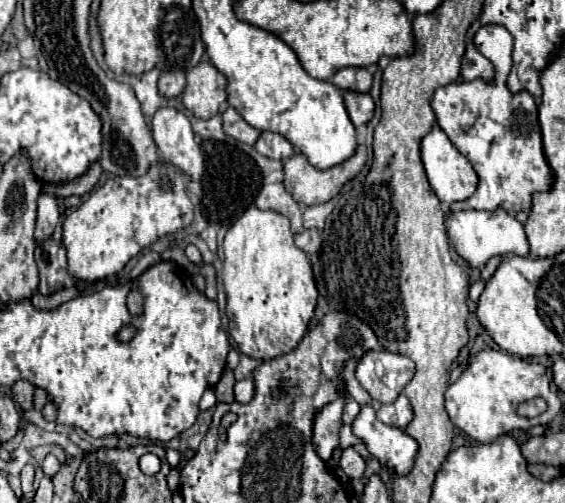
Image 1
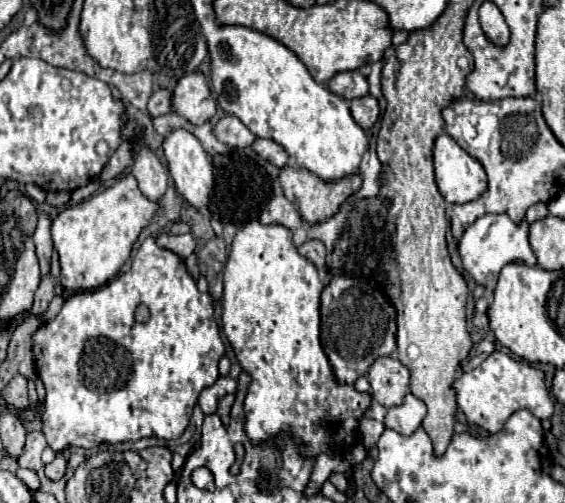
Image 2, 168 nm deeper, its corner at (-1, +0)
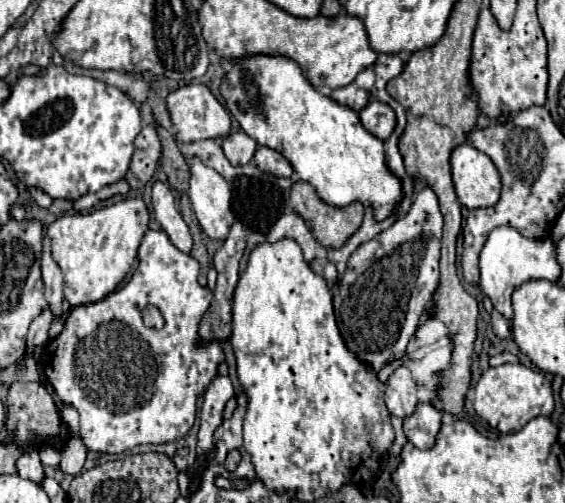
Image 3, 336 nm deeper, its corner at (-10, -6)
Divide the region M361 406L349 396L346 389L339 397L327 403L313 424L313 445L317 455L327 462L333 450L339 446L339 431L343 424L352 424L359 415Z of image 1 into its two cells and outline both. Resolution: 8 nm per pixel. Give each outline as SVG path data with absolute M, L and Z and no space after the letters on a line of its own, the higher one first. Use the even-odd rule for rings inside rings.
M346 389L340 390L340 394L348 396L346 408L344 408L344 414L342 416L342 422L344 424L352 424L357 418L357 415L359 415L361 406L357 403L357 401L355 401L355 399L349 396Z
M339 394L332 403L327 403L313 424L313 445L317 455L327 462L333 450L339 446L339 431L344 424L342 416L348 396Z

